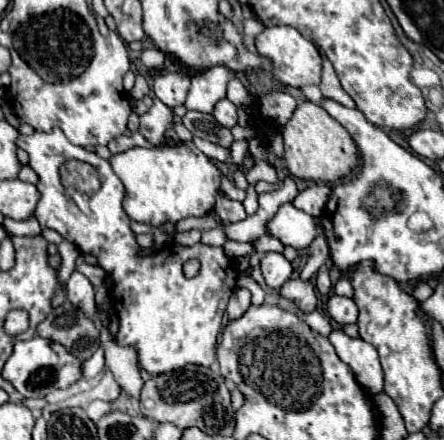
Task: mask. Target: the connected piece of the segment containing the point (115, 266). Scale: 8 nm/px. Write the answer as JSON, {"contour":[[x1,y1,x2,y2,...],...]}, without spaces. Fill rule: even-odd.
{"contour":[[58,128,48,134,34,132,30,136,18,136,16,144,28,152,30,166,40,176,38,190,42,198,36,208,36,218,42,228,52,228,62,238,76,244,84,254,94,254,100,266,106,270,110,278,112,306,120,318,120,330,116,336,118,344,134,346,138,350,140,366,152,376,182,368,186,364,210,366,216,360,216,342,222,328,222,316,238,278,238,270,224,250,204,244,190,248,170,244,152,256,138,256,136,236,130,230,130,218,122,208,126,190,120,178,112,172,110,162,102,160,94,152,84,150,82,146,74,146],[66,160,88,162,104,178,104,220,94,218,94,214,82,214,78,206,66,196,58,174],[190,258,196,258,202,264,200,274,192,280,184,278,182,274,182,264]]}

